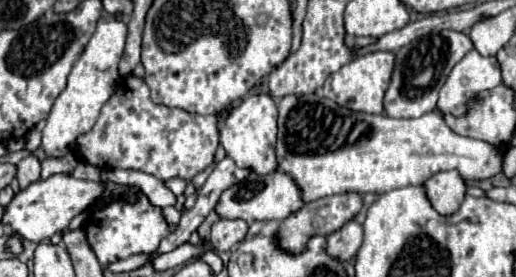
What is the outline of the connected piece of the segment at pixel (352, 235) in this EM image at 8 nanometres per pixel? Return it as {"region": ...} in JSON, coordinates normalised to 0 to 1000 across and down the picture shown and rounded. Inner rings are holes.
{"region":[[[678,791],[655,834],[636,848],[636,913],[643,928],[655,928],[655,942],[674,942],[698,899],[702,856],[705,856],[702,812],[690,791]]]}

